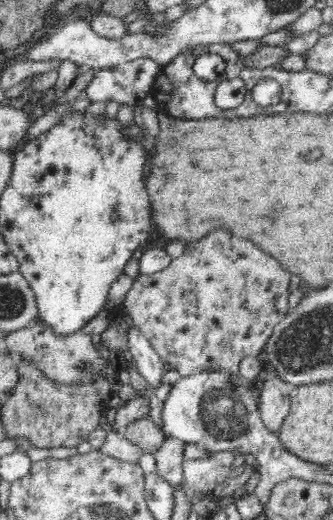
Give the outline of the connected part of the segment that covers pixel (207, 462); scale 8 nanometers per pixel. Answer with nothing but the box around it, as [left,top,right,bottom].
[183,451,240,494]

